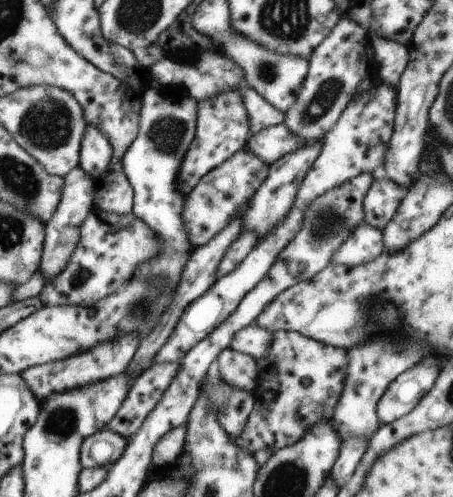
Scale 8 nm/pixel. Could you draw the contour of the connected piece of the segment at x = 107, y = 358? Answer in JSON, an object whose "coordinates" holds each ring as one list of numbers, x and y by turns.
{"coordinates":[[135,334,126,335,122,339,116,338,110,343,104,343,88,353,81,353,51,364,38,364,26,368,19,375,22,376,24,383,28,389,35,395,38,403,42,405,47,398,54,396,57,393,70,392,76,388,88,388,91,385,98,384,104,380,110,380,111,377,124,374,128,363,132,361,135,354,138,341]]}

